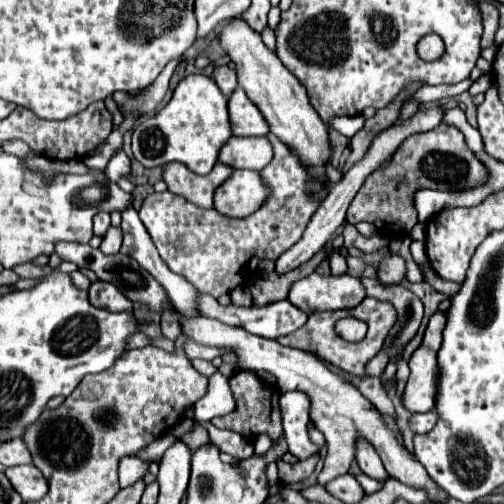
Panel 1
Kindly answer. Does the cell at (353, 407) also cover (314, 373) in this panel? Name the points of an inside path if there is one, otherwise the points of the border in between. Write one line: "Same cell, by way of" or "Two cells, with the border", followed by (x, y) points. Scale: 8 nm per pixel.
Same cell, by way of (334, 390)

